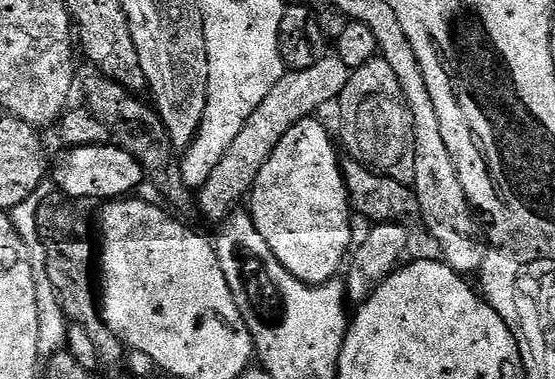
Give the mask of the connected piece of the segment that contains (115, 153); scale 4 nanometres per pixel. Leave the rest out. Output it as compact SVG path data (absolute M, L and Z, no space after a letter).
M88 143L84 146L63 149L56 161L54 158L51 167L54 186L67 198L75 201L80 201L79 199L114 201L136 190L145 179L143 167L122 147L113 143L108 144Z

